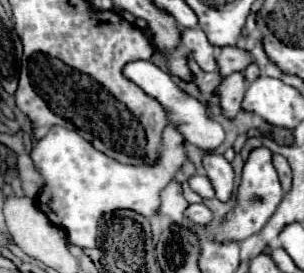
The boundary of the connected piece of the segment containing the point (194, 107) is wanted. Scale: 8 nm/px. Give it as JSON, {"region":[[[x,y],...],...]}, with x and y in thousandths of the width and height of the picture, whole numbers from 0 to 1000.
{"region":[[[431,223],[424,238],[411,238],[405,267],[411,267],[411,282],[424,282],[424,297],[438,297],[464,333],[477,333],[477,348],[490,348],[490,355],[503,355],[510,370],[530,377],[530,392],[536,392],[543,414],[549,414],[556,451],[582,465],[582,480],[609,502],[609,516],[648,531],[648,538],[668,546],[668,553],[707,553],[707,546],[734,524],[734,465],[681,421],[681,407],[674,407],[674,392],[661,385],[661,370],[648,370],[648,363],[622,355],[615,341],[602,341],[602,333],[576,311],[576,297],[556,282],[556,267],[543,267],[536,253],[523,253],[523,245],[503,238],[497,223]]]}

